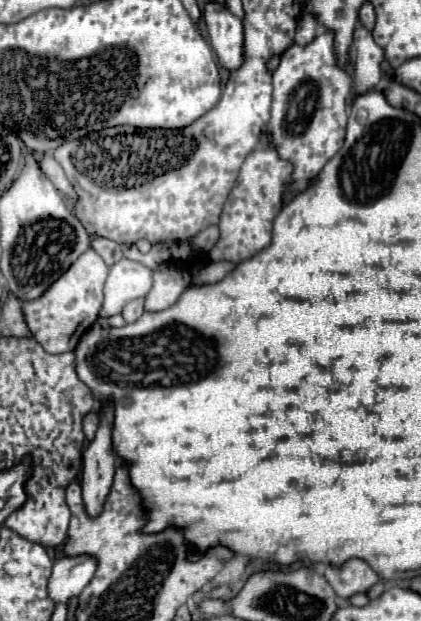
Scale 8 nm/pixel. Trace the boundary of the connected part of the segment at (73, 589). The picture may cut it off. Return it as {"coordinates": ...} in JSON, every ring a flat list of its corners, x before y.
{"coordinates":[[90,554,58,558,54,562,52,576,48,582,50,598,54,598,54,602,66,602,78,596,86,588,86,584,94,578,96,568,98,562]]}

